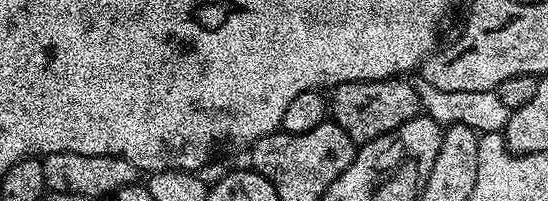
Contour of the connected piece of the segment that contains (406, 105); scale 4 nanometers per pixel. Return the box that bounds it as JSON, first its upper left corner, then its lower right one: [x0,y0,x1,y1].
[330,77,421,146]

